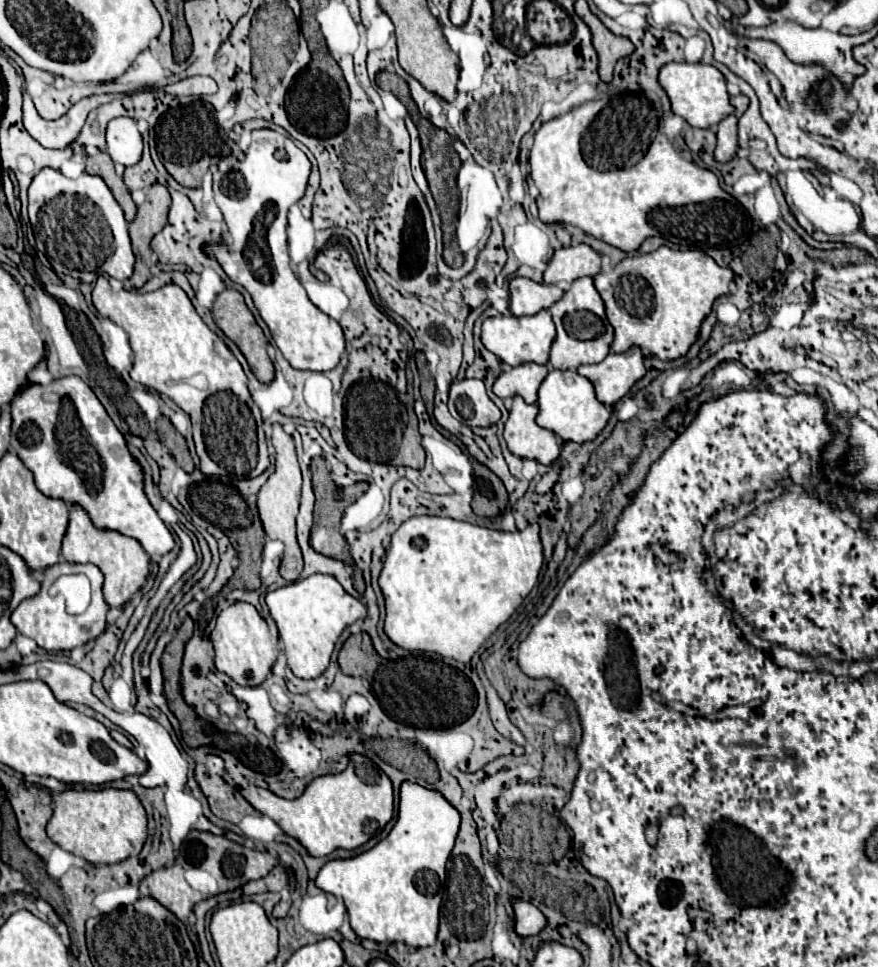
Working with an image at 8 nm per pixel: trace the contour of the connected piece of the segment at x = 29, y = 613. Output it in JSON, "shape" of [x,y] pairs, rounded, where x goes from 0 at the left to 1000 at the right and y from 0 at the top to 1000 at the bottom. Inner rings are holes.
{"shape":[[[65,583],[65,585],[58,585],[56,589],[51,589],[51,602],[47,604],[47,612],[40,616],[40,618],[33,618],[28,623],[24,623],[17,633],[13,635],[13,643],[17,645],[19,654],[26,656],[26,658],[33,658],[42,664],[42,668],[47,668],[49,672],[54,674],[65,674],[65,672],[83,672],[85,668],[95,668],[99,666],[101,662],[108,662],[117,651],[120,651],[120,645],[122,645],[122,633],[124,633],[124,627],[122,623],[117,620],[117,614],[115,614],[115,606],[117,606],[117,594],[115,589],[110,589],[110,585],[106,583]],[[69,594],[99,594],[101,602],[104,602],[104,625],[99,629],[99,633],[90,635],[90,637],[81,637],[74,633],[74,623],[72,618],[58,618],[56,616],[56,608],[58,604],[69,596]]]}

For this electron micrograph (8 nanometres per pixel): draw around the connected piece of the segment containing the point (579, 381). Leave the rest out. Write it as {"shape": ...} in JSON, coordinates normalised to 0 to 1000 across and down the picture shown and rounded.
{"shape":[[[628,383],[614,401],[612,438],[630,445],[644,457],[673,457],[694,436],[694,424],[678,412],[675,397],[653,383]]]}

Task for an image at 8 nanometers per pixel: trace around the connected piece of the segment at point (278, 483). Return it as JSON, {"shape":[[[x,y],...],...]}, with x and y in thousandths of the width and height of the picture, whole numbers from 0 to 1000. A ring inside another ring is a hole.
{"shape":[[[311,438],[309,457],[315,467],[313,469],[313,488],[306,492],[306,496],[295,507],[293,525],[295,525],[295,534],[297,534],[304,556],[320,558],[325,563],[325,571],[322,571],[322,579],[320,579],[320,596],[329,602],[336,602],[345,592],[345,575],[343,575],[343,567],[338,563],[338,554],[336,554],[336,536],[338,536],[341,517],[343,517],[343,486],[338,480],[334,453],[329,449],[325,449],[320,438]]]}

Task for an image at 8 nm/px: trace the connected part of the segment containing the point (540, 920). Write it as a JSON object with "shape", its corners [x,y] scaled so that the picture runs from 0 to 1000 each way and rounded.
{"shape":[[[587,933],[587,962],[589,966],[612,966],[621,956],[621,947],[607,937],[607,935],[600,935],[600,933]]]}

